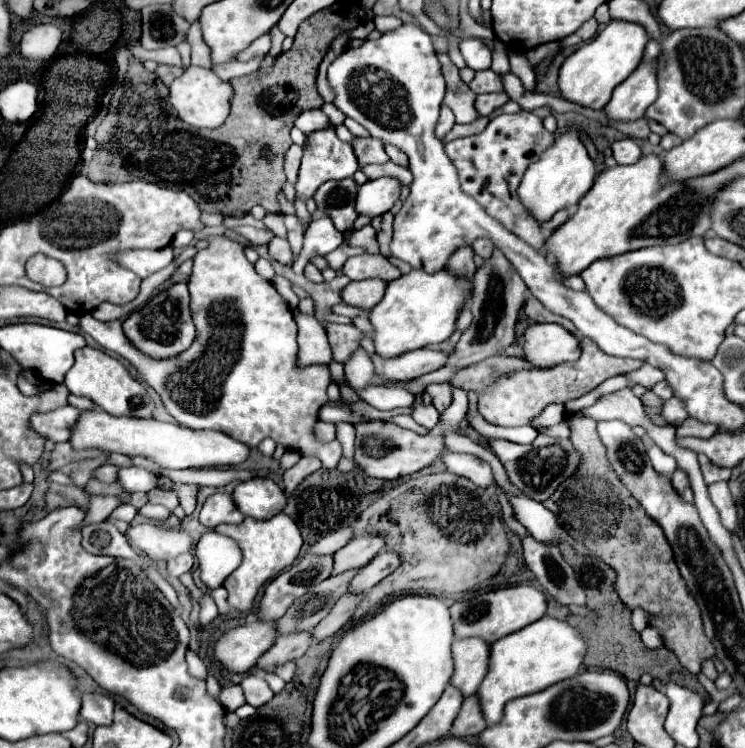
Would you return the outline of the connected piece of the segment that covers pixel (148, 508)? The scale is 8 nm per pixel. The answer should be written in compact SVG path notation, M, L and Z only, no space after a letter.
M150 503L145 504L140 510L139 513L150 518L157 520L165 520L170 516L171 512L162 505L152 505Z

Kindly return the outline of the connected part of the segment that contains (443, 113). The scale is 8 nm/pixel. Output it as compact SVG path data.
M442 106L442 110L440 110L440 120L438 120L438 124L436 124L436 136L442 140L442 138L452 130L452 126L454 126L454 114L450 112L450 108Z

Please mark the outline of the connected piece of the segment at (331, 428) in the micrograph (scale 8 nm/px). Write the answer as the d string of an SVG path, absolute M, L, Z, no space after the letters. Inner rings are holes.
M316 424L316 436L318 440L334 440L336 438L336 424Z

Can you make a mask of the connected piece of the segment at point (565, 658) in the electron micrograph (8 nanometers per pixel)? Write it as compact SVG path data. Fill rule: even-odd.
M544 616L542 620L498 640L498 644L492 644L490 672L478 690L486 720L498 722L502 718L506 702L514 698L540 692L560 680L576 676L584 662L586 648L586 640L576 628L572 628L564 620L550 616Z

